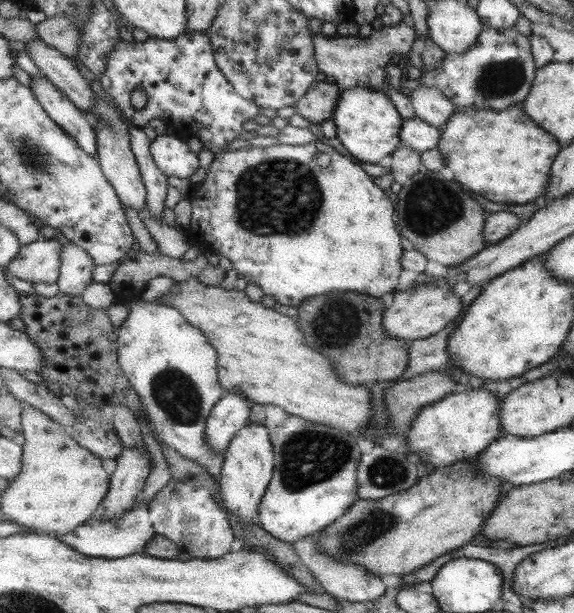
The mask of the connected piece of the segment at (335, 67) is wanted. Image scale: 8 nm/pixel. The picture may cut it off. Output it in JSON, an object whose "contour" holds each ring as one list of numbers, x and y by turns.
{"contour":[[401,21,393,26,377,27,368,37,360,36,326,37,318,34,313,39,315,47,314,59,316,68,325,76,334,77,338,89,352,89,352,87,364,87,369,89,381,89,384,83,384,67,390,59,398,59,408,55,417,49,419,37,411,23]]}

